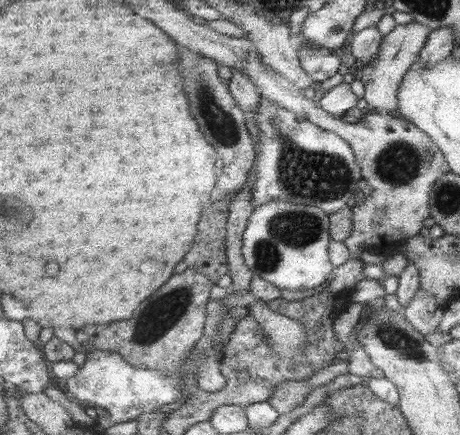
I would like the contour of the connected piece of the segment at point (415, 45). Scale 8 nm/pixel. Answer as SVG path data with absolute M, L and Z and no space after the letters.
M414 20L410 24L397 25L385 35L380 46L380 52L370 60L370 64L363 64L361 70L365 94L363 98L379 112L390 112L398 115L398 88L402 86L404 74L410 72L412 64L419 60L420 53L428 41L432 28L424 26L422 22Z

